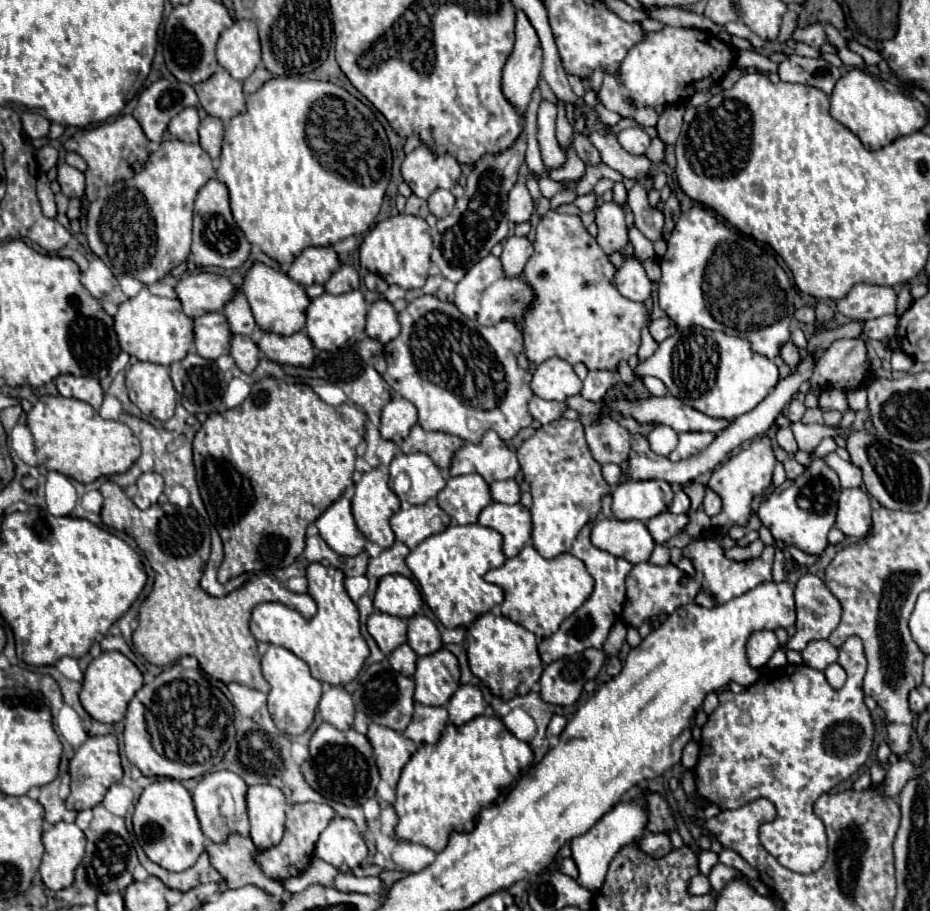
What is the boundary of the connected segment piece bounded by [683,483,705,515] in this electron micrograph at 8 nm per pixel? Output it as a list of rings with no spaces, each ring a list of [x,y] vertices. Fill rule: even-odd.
[[[693,483],[683,488],[684,492],[691,500],[690,515],[696,511],[703,502],[705,496],[705,486],[699,483]]]

